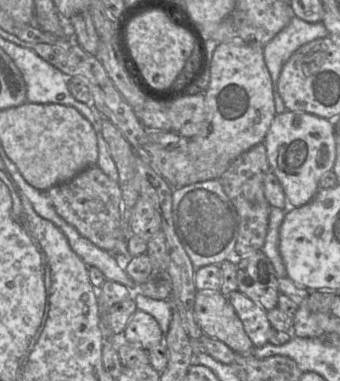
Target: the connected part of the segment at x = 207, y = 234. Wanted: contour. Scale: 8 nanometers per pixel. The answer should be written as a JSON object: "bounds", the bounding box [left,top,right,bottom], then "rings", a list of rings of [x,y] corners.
{"bounds":[172,179,240,269],"rings":[[[211,179],[174,188],[172,214],[175,231],[195,269],[210,264],[220,265],[234,250],[240,219],[220,180]]]}

